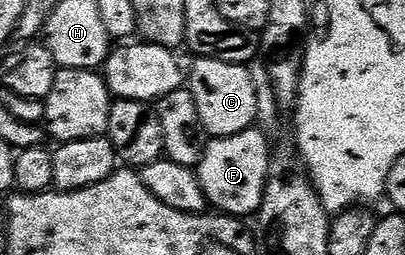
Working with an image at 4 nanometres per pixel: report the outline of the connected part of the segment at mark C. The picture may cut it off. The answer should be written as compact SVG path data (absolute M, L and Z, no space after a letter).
M201 57L193 61L195 63L190 69L188 67L188 90L196 101L196 109L200 113L200 121L207 136L215 139L232 137L255 126L259 118L258 90L250 76L250 67Z

